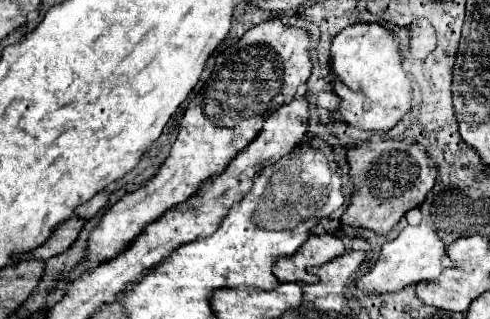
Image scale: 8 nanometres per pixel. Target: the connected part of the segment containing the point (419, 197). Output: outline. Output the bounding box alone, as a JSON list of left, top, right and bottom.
[342,141,438,235]

